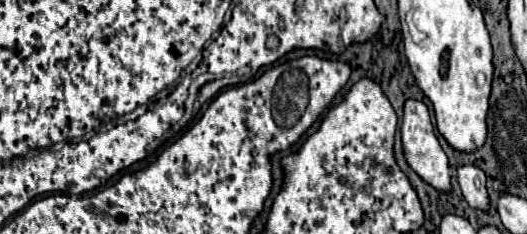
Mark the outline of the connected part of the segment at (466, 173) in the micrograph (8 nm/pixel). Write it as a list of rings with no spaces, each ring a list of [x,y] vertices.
[[[465,165],[457,169],[457,181],[461,185],[463,197],[469,203],[469,207],[479,209],[479,211],[489,211],[489,193],[485,187],[485,173],[477,167]]]

